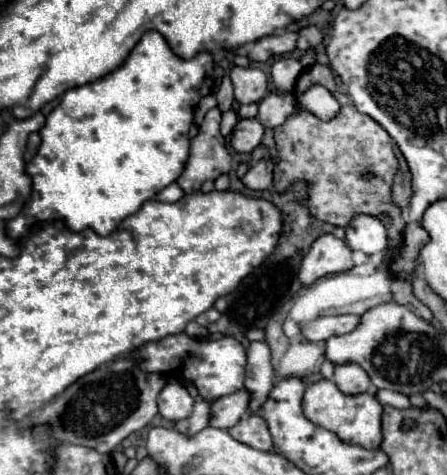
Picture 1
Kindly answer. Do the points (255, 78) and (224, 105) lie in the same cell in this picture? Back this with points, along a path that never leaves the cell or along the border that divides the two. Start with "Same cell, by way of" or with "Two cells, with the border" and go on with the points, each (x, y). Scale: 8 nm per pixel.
Two cells, with the border (227, 73), (233, 84), (233, 93), (236, 104)

